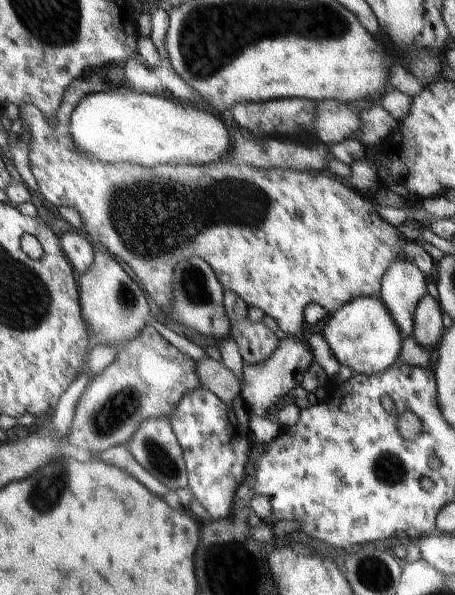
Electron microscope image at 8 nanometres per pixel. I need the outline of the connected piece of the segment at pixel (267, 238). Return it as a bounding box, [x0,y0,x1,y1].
[16,74,436,388]

